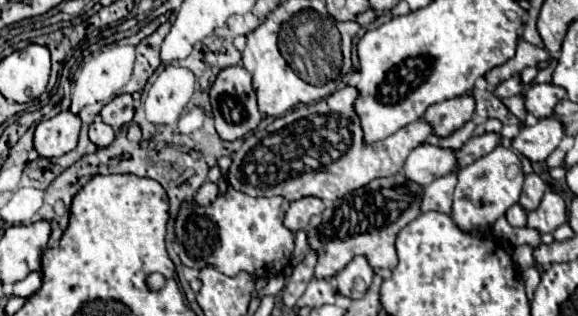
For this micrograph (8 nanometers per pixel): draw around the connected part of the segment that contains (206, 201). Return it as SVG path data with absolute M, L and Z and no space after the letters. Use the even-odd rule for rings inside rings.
M206 181L198 191L196 191L196 203L198 205L210 205L218 195L218 185L212 181Z

